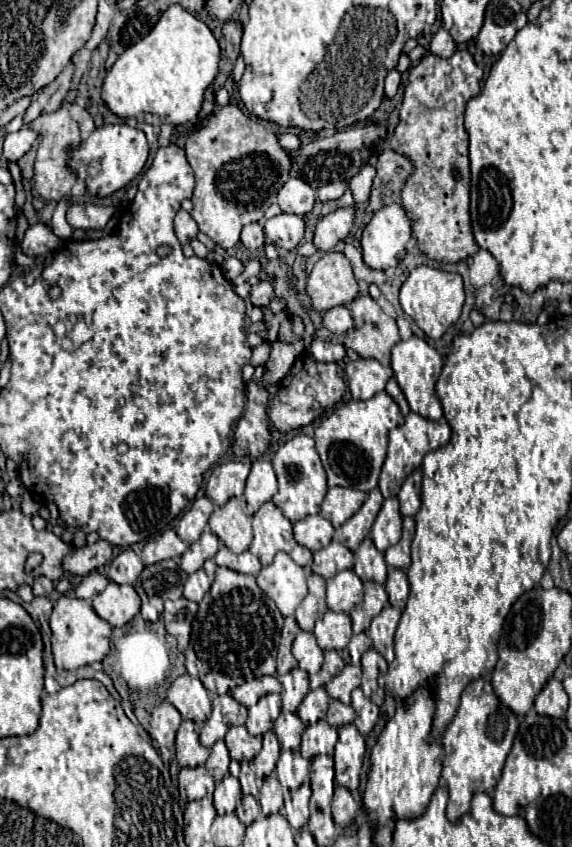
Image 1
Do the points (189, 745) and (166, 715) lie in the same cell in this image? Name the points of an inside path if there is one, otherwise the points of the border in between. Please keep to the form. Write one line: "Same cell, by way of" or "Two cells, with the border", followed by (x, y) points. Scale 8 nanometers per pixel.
Two cells, with the border (172, 753), (175, 748), (174, 744), (176, 733), (183, 719)

